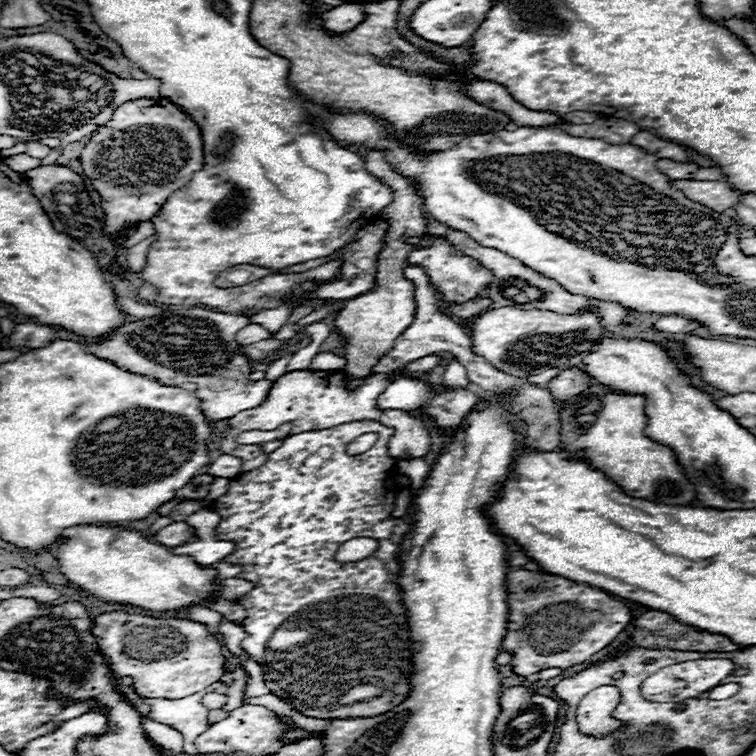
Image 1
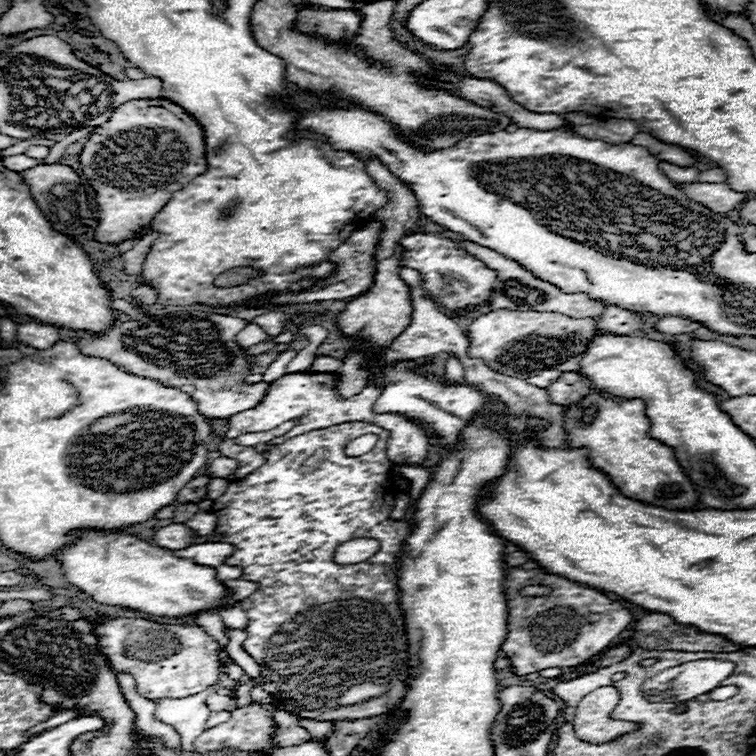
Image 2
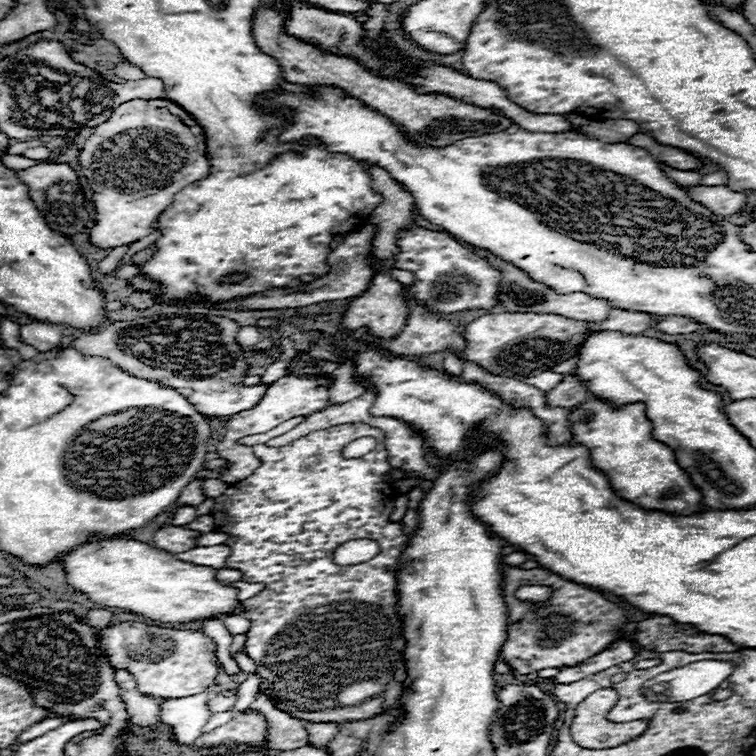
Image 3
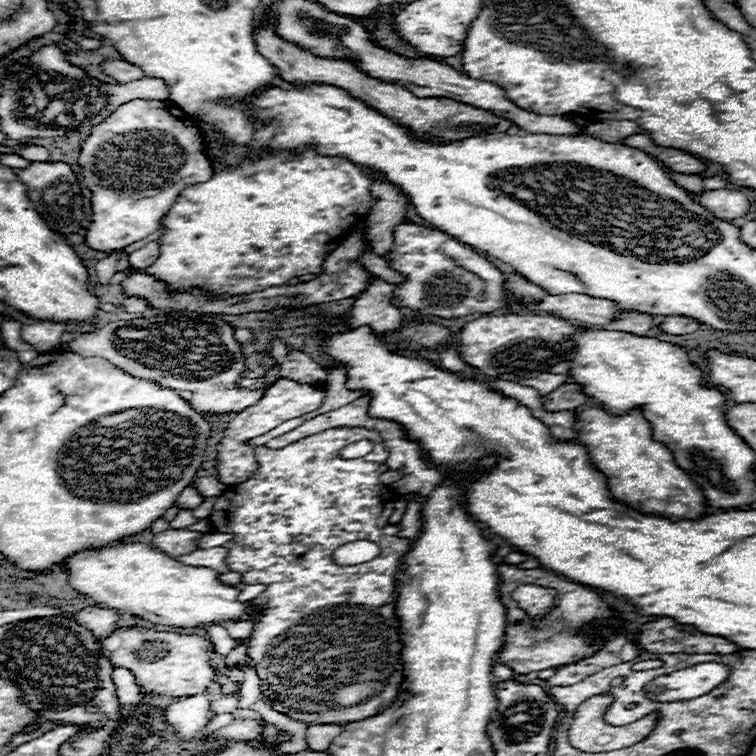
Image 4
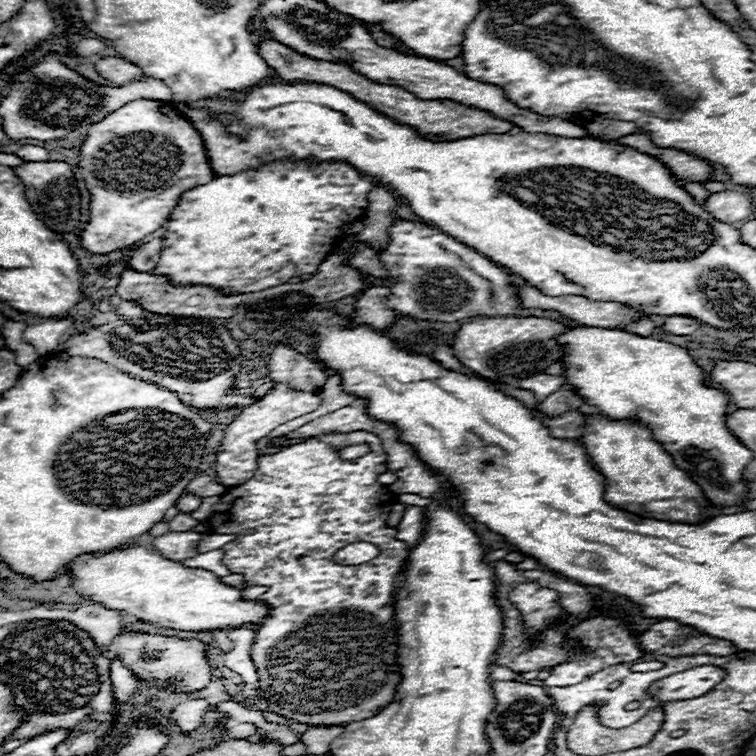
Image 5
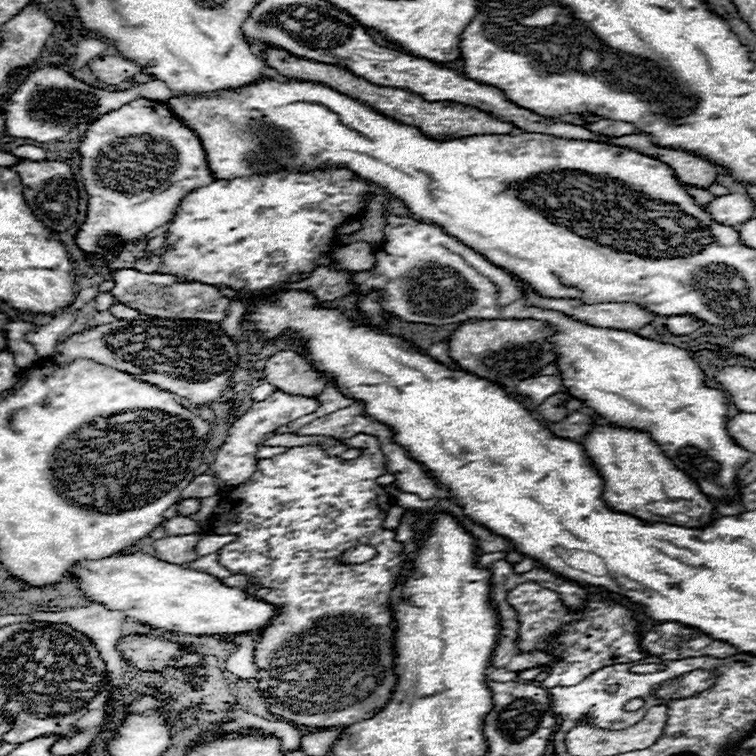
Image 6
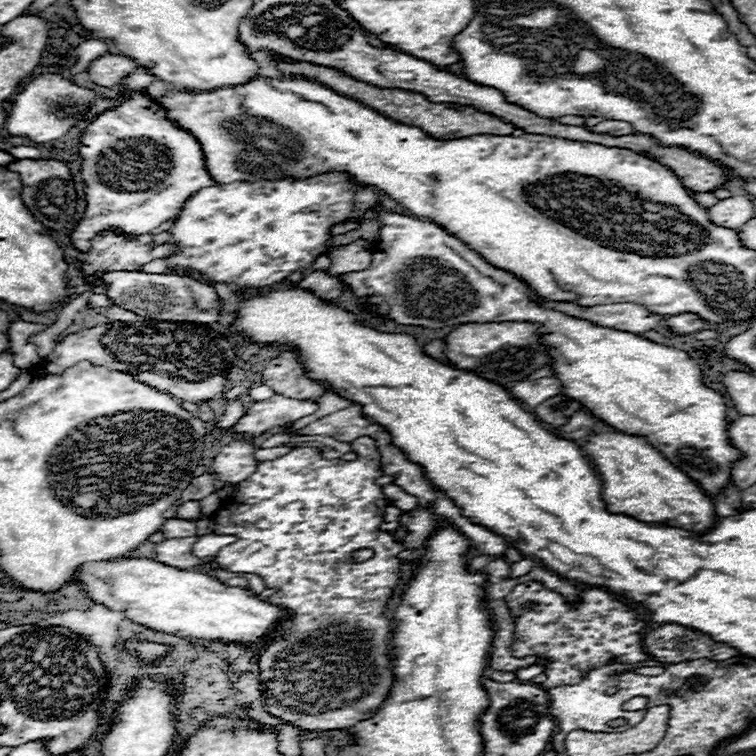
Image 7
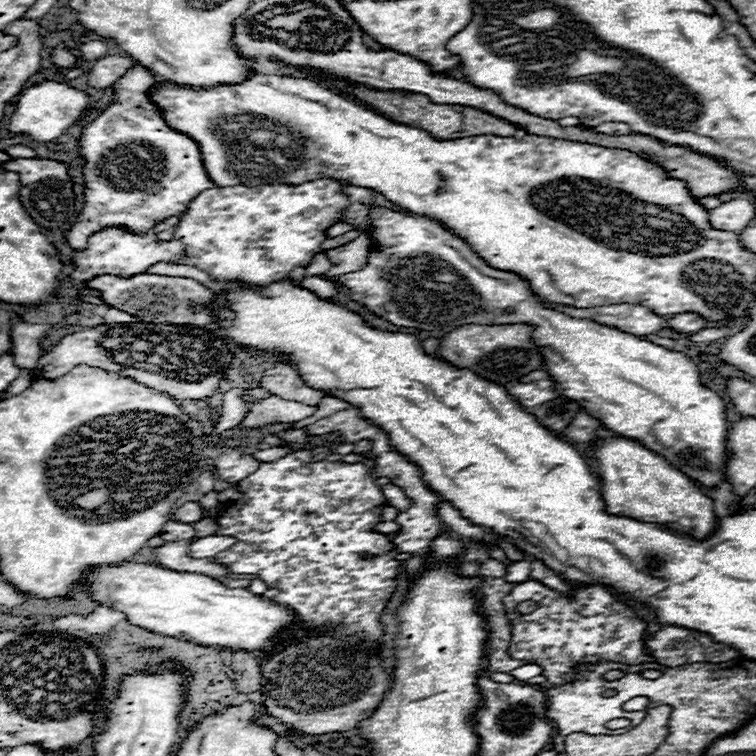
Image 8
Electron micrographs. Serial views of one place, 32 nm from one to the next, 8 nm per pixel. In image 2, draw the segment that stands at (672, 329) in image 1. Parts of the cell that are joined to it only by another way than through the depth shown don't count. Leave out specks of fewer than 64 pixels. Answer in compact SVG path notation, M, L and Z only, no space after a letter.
M664 316L656 322L656 330L666 332L666 334L688 334L698 330L702 324L694 322L690 318L682 318L682 316Z

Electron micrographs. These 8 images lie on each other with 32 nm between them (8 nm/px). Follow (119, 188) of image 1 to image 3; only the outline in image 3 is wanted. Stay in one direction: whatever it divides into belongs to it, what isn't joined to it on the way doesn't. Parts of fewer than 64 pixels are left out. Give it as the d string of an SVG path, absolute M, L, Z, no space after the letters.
M130 100L130 102L124 102L120 108L116 108L112 112L112 116L104 122L104 124L98 124L94 126L94 132L92 136L84 142L84 148L80 152L80 166L82 166L82 176L86 178L90 190L94 192L94 226L90 228L90 242L96 246L96 248L118 248L118 246L126 246L126 244L132 244L132 242L138 242L142 240L144 236L152 234L156 230L156 220L158 216L172 204L174 200L174 194L178 194L184 186L196 182L196 180L204 180L208 174L210 174L210 164L208 164L208 158L206 158L206 142L204 142L204 130L196 124L196 120L192 116L188 116L180 106L176 106L174 102L170 100Z

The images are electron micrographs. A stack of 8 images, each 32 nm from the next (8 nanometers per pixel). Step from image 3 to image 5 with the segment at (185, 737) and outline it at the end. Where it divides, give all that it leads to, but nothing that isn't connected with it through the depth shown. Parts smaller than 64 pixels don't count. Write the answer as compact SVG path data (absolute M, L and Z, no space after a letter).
M190 700L190 702L184 702L184 704L180 704L178 708L172 710L170 718L180 726L180 730L188 732L188 730L194 730L194 728L200 726L202 714L206 712L206 706L208 706L206 700Z

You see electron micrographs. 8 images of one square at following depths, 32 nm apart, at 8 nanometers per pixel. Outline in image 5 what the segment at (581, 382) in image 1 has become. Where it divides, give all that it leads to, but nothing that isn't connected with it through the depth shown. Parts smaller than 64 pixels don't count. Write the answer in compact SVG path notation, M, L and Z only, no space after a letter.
M562 386L558 392L550 394L550 396L538 406L538 410L540 410L544 416L548 416L548 418L558 418L558 416L562 416L562 414L566 414L566 412L578 410L582 404L584 404L584 400L582 400L580 396L576 396L576 394L572 392L572 388Z

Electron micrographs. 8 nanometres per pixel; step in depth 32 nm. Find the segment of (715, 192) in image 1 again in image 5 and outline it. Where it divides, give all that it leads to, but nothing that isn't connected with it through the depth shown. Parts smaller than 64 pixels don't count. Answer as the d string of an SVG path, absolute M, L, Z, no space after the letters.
M722 192L722 194L712 194L704 204L704 210L708 210L716 220L734 224L740 220L748 220L754 212L754 206L746 194L740 192Z

